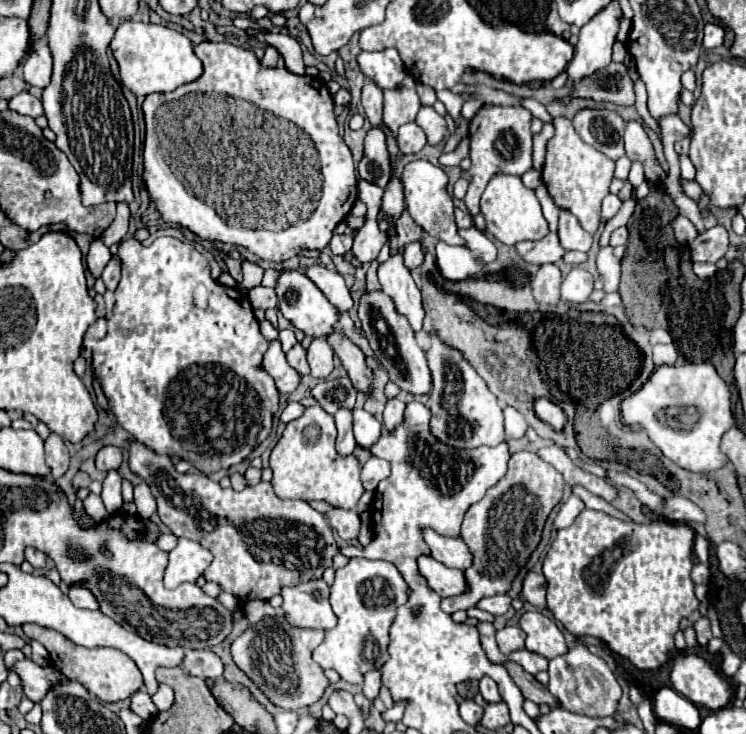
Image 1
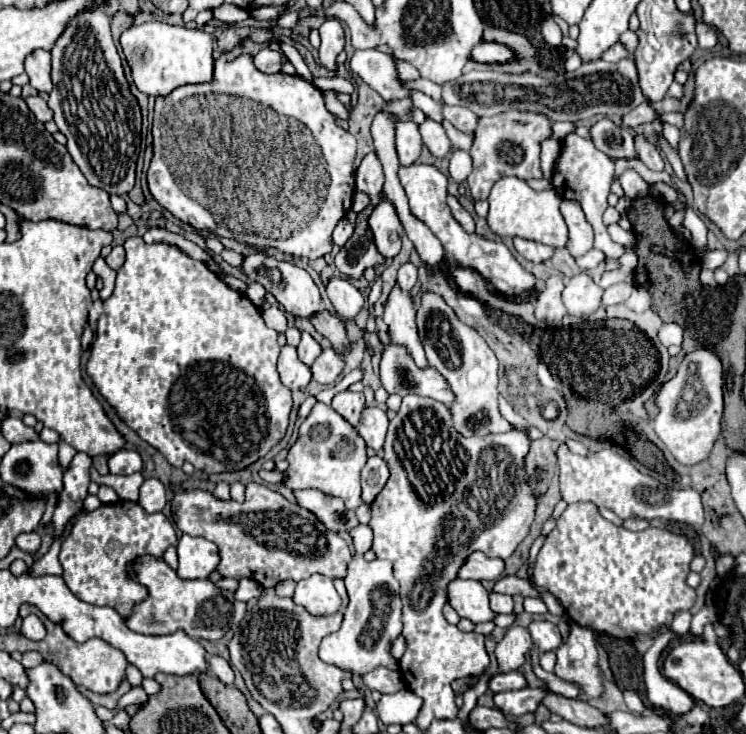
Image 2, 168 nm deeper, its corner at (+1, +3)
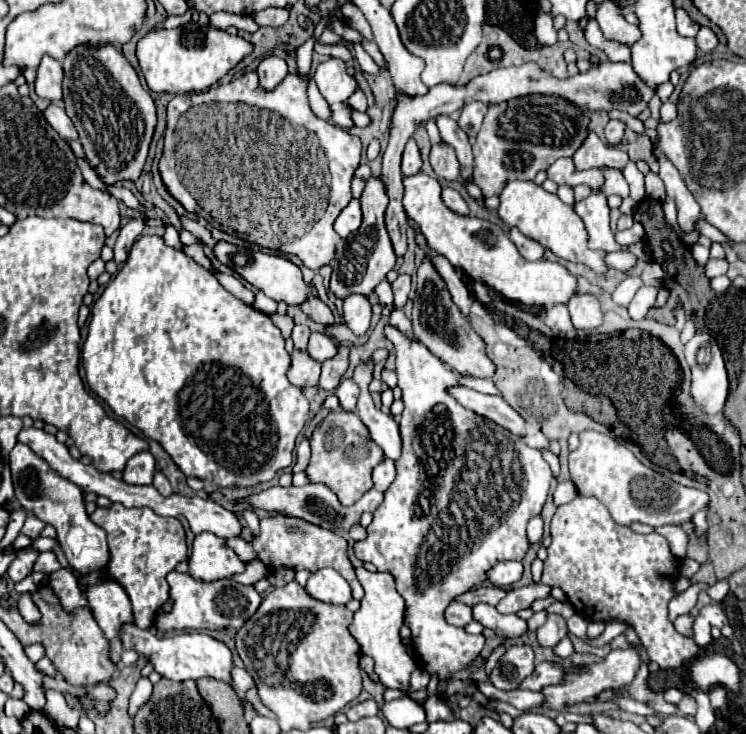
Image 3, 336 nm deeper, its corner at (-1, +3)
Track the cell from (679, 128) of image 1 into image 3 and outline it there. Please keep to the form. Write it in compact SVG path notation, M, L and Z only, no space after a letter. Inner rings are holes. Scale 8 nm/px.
M611 119L611 121L607 123L607 127L605 127L605 141L607 141L607 145L617 145L617 143L621 143L621 139L623 139L623 129L625 129L625 125L623 125L621 121Z

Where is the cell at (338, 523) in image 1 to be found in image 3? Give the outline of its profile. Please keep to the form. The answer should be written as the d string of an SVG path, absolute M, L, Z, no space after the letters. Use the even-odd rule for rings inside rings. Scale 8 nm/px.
M307 483L303 487L269 487L265 491L259 491L259 493L253 493L245 499L239 499L237 503L245 501L251 509L261 509L261 511L267 511L267 513L279 513L279 515L285 515L285 517L299 517L307 523L313 523L313 525L319 525L323 529L349 529L353 523L359 521L359 515L361 515L361 509L357 509L355 505L353 507L343 507L337 499L337 495L325 487L323 483Z

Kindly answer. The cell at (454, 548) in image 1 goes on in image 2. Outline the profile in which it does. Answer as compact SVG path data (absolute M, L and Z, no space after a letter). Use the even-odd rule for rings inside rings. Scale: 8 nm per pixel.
M475 551L475 555L467 557L467 563L459 567L459 577L461 579L497 579L499 573L503 571L503 561L501 559L487 559L481 551Z

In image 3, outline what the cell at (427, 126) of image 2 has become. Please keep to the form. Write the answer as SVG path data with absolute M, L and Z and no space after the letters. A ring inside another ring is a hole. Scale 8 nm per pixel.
M445 143L433 145L433 149L431 149L431 167L433 167L433 171L439 177L443 177L447 181L457 181L459 179L459 161L457 161L457 155Z

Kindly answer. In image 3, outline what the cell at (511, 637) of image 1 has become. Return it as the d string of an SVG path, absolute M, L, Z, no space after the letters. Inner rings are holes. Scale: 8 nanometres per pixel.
M513 645L493 667L489 681L501 691L519 689L523 679L535 669L533 649L529 645Z

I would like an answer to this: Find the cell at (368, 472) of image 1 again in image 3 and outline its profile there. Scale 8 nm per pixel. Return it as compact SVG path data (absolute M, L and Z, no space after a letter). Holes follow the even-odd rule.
M385 459L381 465L373 469L373 483L377 491L385 491L395 479L395 463L391 459Z

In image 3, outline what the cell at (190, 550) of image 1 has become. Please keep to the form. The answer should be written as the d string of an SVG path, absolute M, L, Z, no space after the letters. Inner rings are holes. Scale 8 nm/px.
M201 533L195 537L189 557L189 575L201 581L217 581L243 571L245 563L227 547L225 539L215 537L213 533Z

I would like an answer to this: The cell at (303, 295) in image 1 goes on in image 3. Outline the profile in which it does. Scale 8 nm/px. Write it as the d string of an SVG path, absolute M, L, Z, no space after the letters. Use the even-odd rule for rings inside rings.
M217 241L213 245L213 253L219 259L219 263L223 263L229 269L233 269L235 273L239 273L247 283L251 283L253 287L257 287L259 291L263 291L267 297L271 297L275 301L285 301L287 305L301 305L307 299L307 287L303 283L299 267L293 265L285 257L269 255L269 253L261 253L261 251L251 251L251 249L237 247L237 245L231 245L225 241Z

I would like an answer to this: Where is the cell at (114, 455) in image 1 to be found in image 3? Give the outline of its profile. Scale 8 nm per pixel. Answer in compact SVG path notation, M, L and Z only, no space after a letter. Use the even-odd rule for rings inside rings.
M137 453L135 457L129 459L125 471L123 471L123 481L129 485L151 485L155 473L155 459L151 453Z

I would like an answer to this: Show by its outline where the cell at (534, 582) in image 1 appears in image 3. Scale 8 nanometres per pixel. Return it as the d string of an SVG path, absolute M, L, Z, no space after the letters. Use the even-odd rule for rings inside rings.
M483 585L483 587L471 589L471 591L463 593L463 595L457 595L457 601L467 603L469 607L477 605L479 601L481 601L481 603L489 603L489 605L497 605L503 597L505 597L505 591L503 591L503 589L493 587L493 585Z

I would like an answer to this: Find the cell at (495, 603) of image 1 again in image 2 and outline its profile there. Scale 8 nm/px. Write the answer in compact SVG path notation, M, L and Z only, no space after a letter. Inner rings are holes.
M491 591L491 609L495 613L511 613L513 611L513 599L509 595L495 595Z

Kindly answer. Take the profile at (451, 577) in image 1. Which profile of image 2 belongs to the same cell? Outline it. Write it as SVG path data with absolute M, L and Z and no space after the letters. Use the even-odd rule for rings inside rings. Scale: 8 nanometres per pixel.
M453 579L447 585L447 599L459 617L467 617L473 623L493 621L495 617L489 609L489 591L475 579Z

